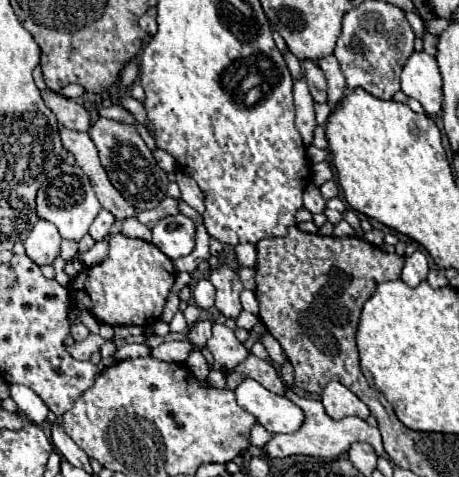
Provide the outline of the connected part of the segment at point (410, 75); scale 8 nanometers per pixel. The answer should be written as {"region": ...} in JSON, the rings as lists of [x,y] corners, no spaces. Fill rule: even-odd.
{"region":[[[425,51],[413,53],[401,73],[401,91],[417,99],[429,117],[441,113],[441,75],[435,57]]]}

